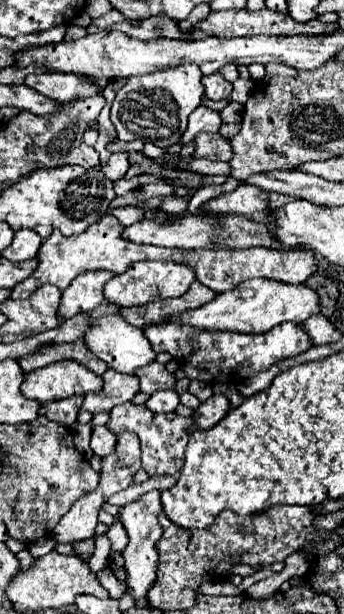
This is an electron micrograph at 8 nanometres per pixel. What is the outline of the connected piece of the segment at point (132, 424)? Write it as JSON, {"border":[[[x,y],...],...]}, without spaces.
{"border":[[[133,402],[121,404],[117,408],[113,408],[107,428],[111,432],[117,430],[131,430],[139,436],[141,440],[141,452],[143,452],[143,470],[151,476],[155,474],[179,474],[181,466],[183,466],[183,454],[185,454],[185,446],[187,446],[187,438],[189,432],[187,428],[193,426],[191,418],[179,416],[175,412],[169,414],[155,414],[151,410],[147,410],[145,406],[137,406]]]}

